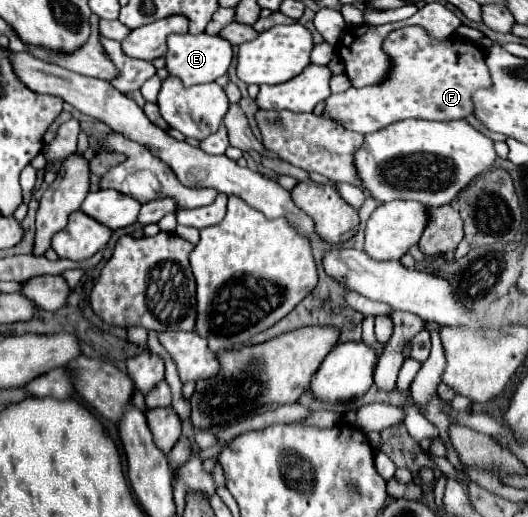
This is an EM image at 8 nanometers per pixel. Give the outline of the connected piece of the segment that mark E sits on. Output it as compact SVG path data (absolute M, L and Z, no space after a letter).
M173 33L167 39L167 69L171 75L181 77L185 87L197 85L197 83L209 83L215 81L217 77L225 75L231 61L233 61L233 45L229 41L225 41L219 35L209 35L209 33L199 33L199 35L191 35L191 33Z

